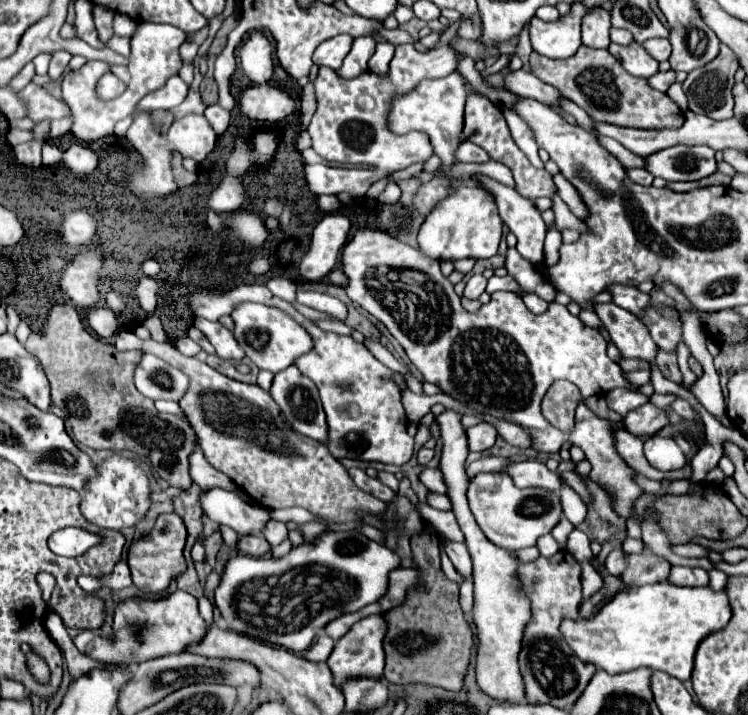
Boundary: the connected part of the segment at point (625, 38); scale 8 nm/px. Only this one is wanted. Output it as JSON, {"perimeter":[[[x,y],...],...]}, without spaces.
{"perimeter":[[[612,28],[612,30],[610,30],[610,40],[612,40],[612,42],[618,42],[618,44],[632,44],[632,42],[634,42],[634,36],[632,36],[628,30]]]}

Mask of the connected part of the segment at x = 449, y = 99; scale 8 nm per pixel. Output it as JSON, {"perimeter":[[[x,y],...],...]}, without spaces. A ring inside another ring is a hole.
{"perimeter":[[[452,72],[446,78],[434,78],[434,80],[422,80],[418,88],[396,96],[390,104],[388,112],[388,128],[394,134],[406,134],[412,130],[424,132],[432,140],[434,154],[442,158],[442,168],[450,168],[454,164],[454,150],[460,144],[460,134],[464,128],[464,102],[466,102],[466,90],[462,76],[458,72]]]}

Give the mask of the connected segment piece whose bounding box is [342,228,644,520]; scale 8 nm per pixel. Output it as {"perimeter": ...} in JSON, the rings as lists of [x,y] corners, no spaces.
{"perimeter":[[[370,228],[358,230],[354,234],[354,238],[342,250],[344,274],[348,276],[346,294],[350,296],[352,302],[358,302],[364,310],[368,310],[372,316],[376,316],[390,330],[390,334],[406,350],[410,362],[424,374],[424,380],[436,384],[444,394],[470,406],[476,412],[490,414],[498,420],[520,424],[522,428],[530,428],[526,432],[532,436],[532,446],[536,450],[558,452],[564,442],[570,442],[572,446],[580,446],[592,466],[589,477],[596,481],[602,490],[606,490],[612,496],[612,510],[618,516],[622,516],[624,520],[636,518],[634,504],[644,494],[644,490],[634,480],[636,472],[620,458],[620,454],[616,452],[616,446],[614,446],[616,444],[614,434],[616,434],[616,430],[624,430],[624,424],[610,424],[608,420],[600,420],[584,404],[578,404],[574,430],[560,432],[558,428],[552,428],[540,412],[540,402],[542,402],[546,390],[556,380],[568,380],[568,382],[576,384],[580,388],[582,398],[588,398],[594,394],[606,394],[618,386],[630,386],[622,378],[620,366],[608,358],[606,340],[602,338],[602,334],[596,328],[582,324],[580,318],[572,316],[566,310],[566,306],[556,304],[556,302],[552,302],[544,314],[536,316],[524,306],[522,298],[512,292],[494,292],[492,300],[488,304],[484,304],[478,312],[474,312],[474,314],[466,312],[460,306],[460,296],[456,296],[456,292],[452,292],[450,280],[446,276],[442,276],[438,260],[434,260],[436,266],[430,268],[432,278],[426,278],[426,258],[428,256],[422,256],[420,250],[416,250],[404,242],[398,242],[396,238],[392,238],[380,230],[370,230]]]}

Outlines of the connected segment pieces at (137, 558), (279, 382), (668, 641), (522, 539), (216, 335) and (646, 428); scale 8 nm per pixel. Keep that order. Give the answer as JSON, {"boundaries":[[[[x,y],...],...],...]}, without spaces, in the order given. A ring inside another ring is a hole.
{"boundaries":[[[[174,512],[160,514],[156,524],[152,526],[152,530],[148,534],[144,534],[142,538],[138,538],[128,548],[128,566],[130,566],[134,584],[142,592],[164,590],[172,578],[176,578],[180,572],[186,570],[186,562],[184,562],[184,554],[182,554],[184,542],[186,542],[186,526],[180,520],[180,516],[176,516]]],[[[290,366],[282,372],[278,372],[274,376],[274,382],[272,382],[272,390],[270,390],[274,402],[280,406],[282,414],[286,416],[286,420],[292,424],[292,428],[298,432],[298,434],[304,434],[312,440],[318,440],[322,444],[328,444],[328,424],[326,424],[326,414],[322,410],[322,404],[320,404],[320,396],[318,396],[318,388],[316,384],[306,378],[304,374],[300,374],[300,370],[296,366]]],[[[656,582],[656,584],[646,584],[640,588],[622,588],[592,618],[564,620],[560,628],[566,642],[576,652],[576,656],[580,660],[596,664],[596,668],[602,668],[610,674],[618,674],[618,672],[628,672],[628,670],[646,666],[652,670],[668,672],[670,676],[676,676],[678,680],[684,682],[692,674],[694,654],[696,654],[698,644],[714,630],[722,630],[730,622],[730,616],[732,616],[732,608],[728,604],[726,588],[720,592],[714,592],[710,586],[688,588],[688,586],[676,586],[670,582],[660,582],[660,584]]],[[[500,472],[478,474],[474,480],[470,480],[468,502],[486,538],[498,548],[504,548],[508,552],[534,546],[540,536],[552,532],[552,528],[560,522],[560,516],[562,516],[560,498],[556,492],[550,492],[544,488],[520,490],[510,482],[508,474],[500,474]]],[[[194,318],[194,326],[204,332],[204,336],[210,340],[210,344],[216,348],[216,354],[220,358],[230,358],[230,360],[242,360],[244,352],[234,340],[232,332],[224,328],[220,322],[210,322],[206,318]]],[[[646,402],[642,408],[628,412],[622,420],[626,424],[626,430],[632,432],[634,436],[638,434],[654,434],[658,430],[662,430],[664,426],[670,424],[668,420],[668,412],[656,408],[654,404]]]]}

